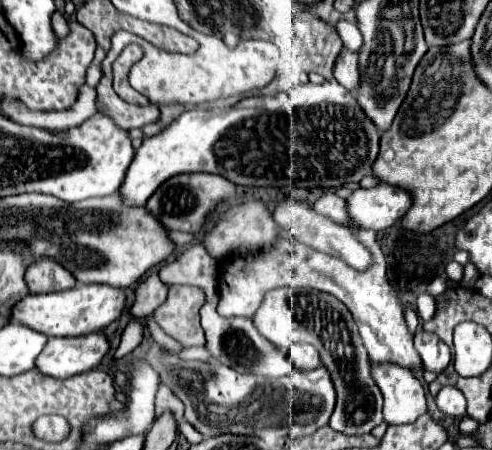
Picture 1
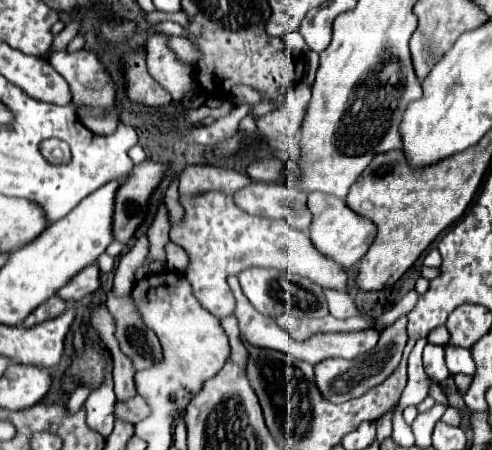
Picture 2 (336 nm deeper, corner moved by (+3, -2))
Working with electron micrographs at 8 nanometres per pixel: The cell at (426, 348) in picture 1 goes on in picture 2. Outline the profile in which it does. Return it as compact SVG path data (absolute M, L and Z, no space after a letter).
M430 343L424 347L424 369L426 369L428 377L438 383L442 383L450 375L450 371L446 369L446 363L444 363L444 347L430 345Z

